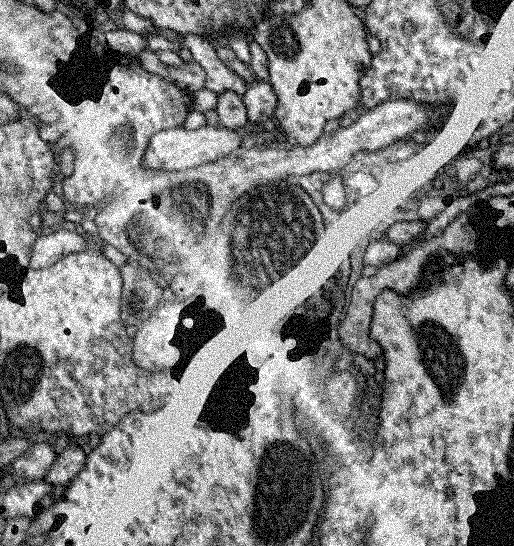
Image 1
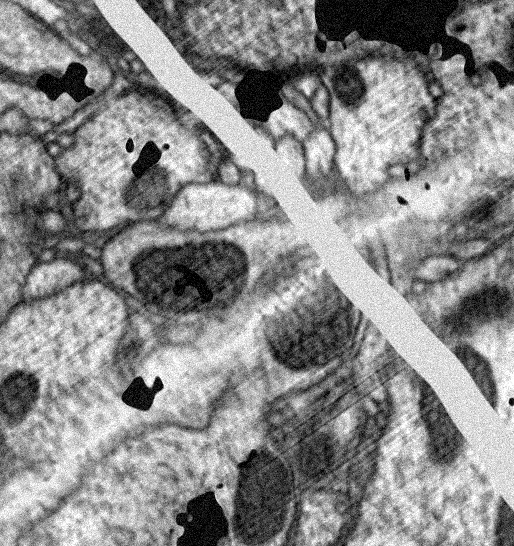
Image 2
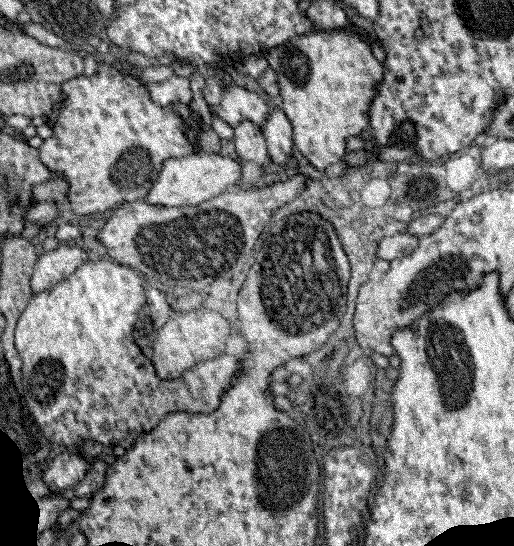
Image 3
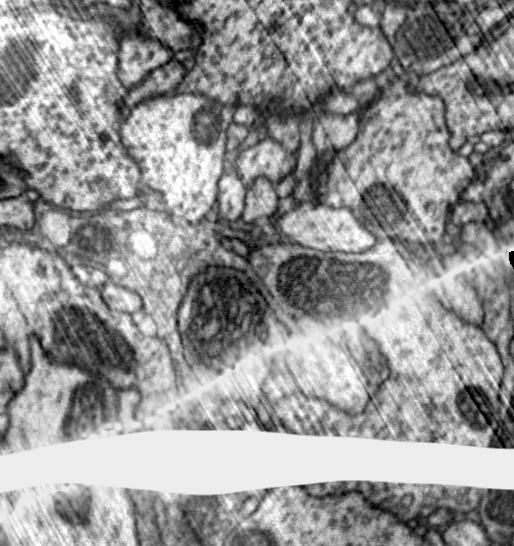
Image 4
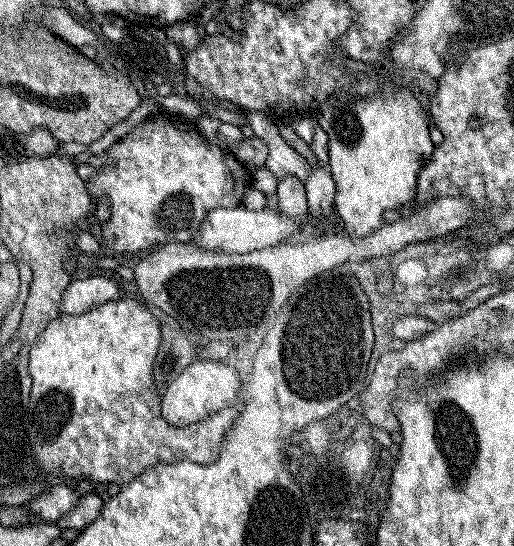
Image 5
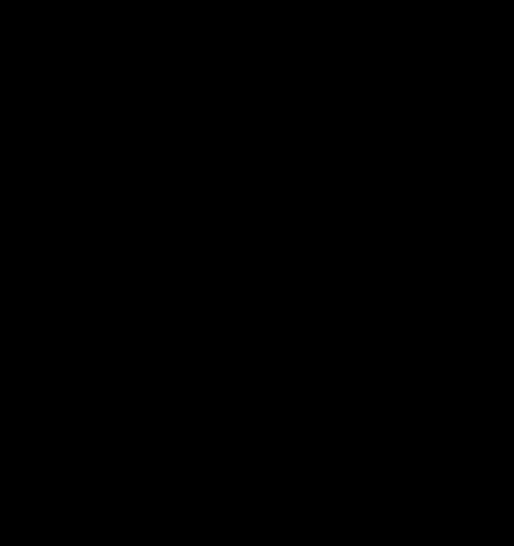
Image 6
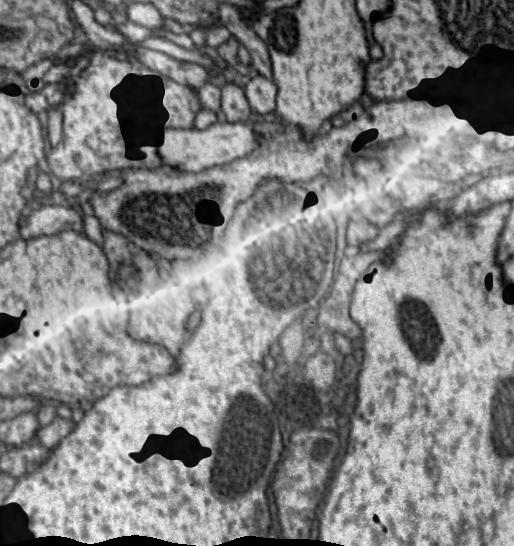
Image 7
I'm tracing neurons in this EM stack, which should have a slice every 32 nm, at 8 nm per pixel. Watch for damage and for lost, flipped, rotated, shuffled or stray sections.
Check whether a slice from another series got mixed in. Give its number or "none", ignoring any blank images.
none

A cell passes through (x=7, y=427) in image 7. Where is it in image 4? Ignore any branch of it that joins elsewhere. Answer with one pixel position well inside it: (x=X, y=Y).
(x=466, y=538)

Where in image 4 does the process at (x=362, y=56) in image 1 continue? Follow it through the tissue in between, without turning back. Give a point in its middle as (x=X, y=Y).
(x=176, y=138)

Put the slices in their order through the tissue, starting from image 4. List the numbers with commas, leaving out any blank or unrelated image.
4, 3, 2, 5, 1, 7

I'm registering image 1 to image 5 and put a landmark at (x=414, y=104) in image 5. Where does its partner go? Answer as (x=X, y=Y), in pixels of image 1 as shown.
(x=349, y=15)

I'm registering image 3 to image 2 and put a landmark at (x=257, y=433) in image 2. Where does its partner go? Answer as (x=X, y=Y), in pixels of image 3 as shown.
(x=266, y=406)

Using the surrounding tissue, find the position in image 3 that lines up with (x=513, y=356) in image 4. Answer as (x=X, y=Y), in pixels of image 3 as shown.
(x=4, y=330)

